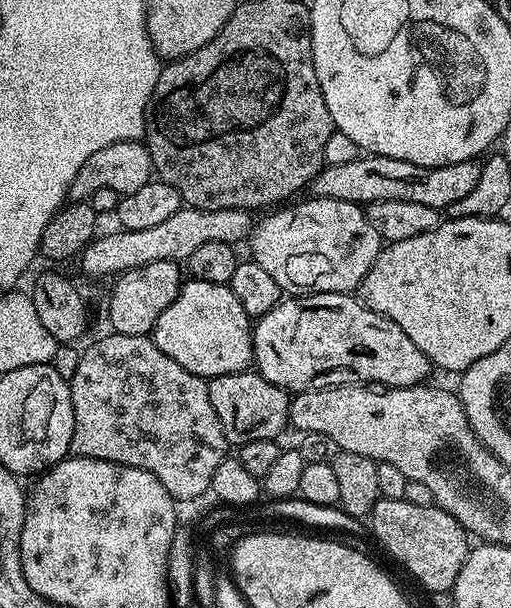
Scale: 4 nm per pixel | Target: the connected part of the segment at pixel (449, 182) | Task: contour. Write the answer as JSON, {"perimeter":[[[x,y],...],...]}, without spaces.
{"perimeter":[[[361,154],[346,164],[331,164],[322,168],[319,175],[313,179],[311,192],[314,197],[326,196],[362,206],[376,204],[379,200],[402,200],[420,202],[423,206],[438,210],[448,210],[479,183],[480,173],[481,164],[477,160],[464,160],[451,166],[428,168],[386,156]]]}

